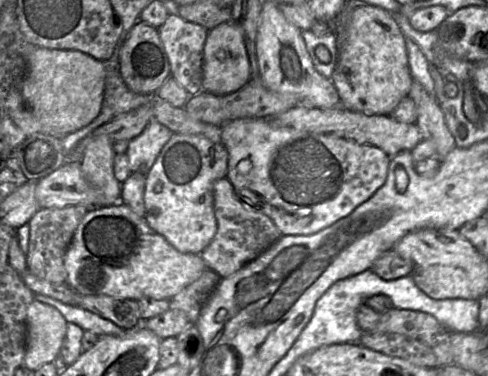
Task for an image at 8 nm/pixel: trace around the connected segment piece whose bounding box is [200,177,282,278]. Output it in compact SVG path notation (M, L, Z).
M227 177L214 183L213 197L217 232L200 255L208 269L225 278L262 254L278 241L282 234L267 215L254 211L242 203Z

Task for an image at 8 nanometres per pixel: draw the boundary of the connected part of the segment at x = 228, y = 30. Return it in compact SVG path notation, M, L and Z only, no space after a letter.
M229 21L208 31L203 50L203 90L215 95L235 92L251 79L244 34L239 21Z

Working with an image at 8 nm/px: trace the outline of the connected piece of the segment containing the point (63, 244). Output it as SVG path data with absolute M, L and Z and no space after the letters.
M81 205L64 208L45 208L36 212L29 220L29 245L26 254L27 270L40 279L50 283L65 283L67 272L64 258L73 235L87 213L87 208Z

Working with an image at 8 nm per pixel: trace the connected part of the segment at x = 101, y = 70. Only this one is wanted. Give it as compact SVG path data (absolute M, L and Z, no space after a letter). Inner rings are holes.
M36 47L29 57L22 83L27 108L41 123L44 134L63 139L87 126L99 115L105 91L107 66L76 50L49 50Z

